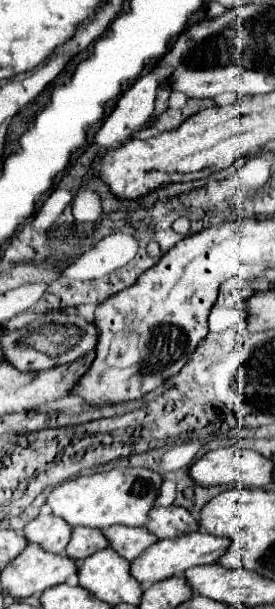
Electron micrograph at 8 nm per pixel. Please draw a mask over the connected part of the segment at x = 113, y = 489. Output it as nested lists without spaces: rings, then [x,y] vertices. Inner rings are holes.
[[[112,468],[108,472],[68,480],[68,482],[52,488],[52,492],[46,498],[46,504],[50,506],[54,516],[60,516],[72,528],[88,526],[88,528],[106,530],[114,524],[146,526],[148,512],[152,508],[152,502],[156,500],[156,490],[160,484],[162,484],[160,474],[156,474],[152,470]]]

